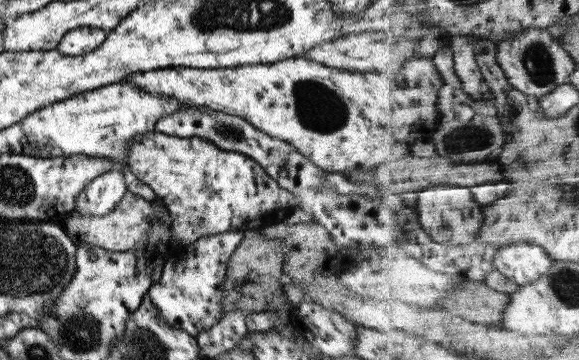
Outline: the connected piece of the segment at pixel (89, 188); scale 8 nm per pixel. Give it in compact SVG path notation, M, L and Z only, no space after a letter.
M111 169L92 179L75 200L74 211L102 216L114 209L127 191L121 172Z

